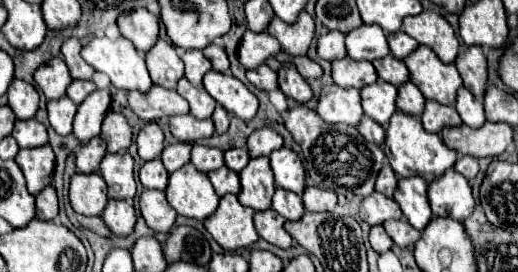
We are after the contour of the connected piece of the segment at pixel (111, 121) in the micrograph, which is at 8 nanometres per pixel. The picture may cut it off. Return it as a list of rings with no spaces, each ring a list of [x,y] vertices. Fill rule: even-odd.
[[[109,111],[103,121],[101,139],[107,143],[109,153],[125,153],[133,141],[133,133],[127,119],[121,113]]]

